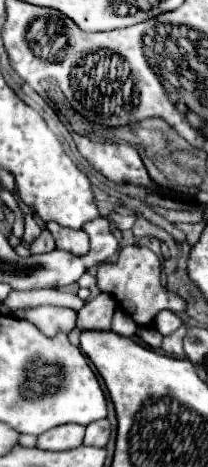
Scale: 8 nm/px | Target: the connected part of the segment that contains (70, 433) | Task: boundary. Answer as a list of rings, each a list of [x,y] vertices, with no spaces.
[[[61,424],[57,428],[51,428],[49,432],[43,432],[37,438],[37,448],[41,450],[69,450],[83,444],[85,426],[79,424]]]

